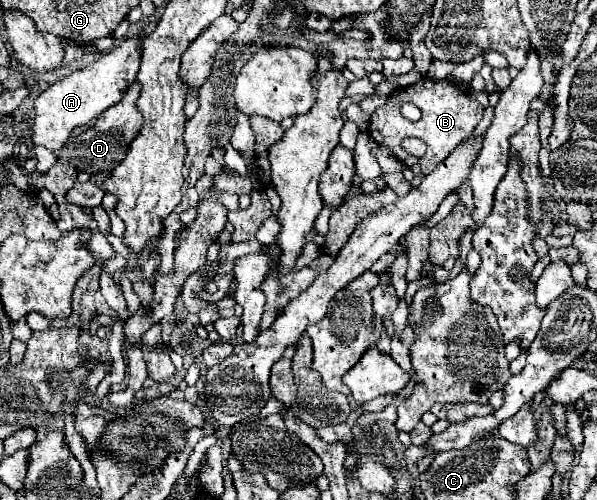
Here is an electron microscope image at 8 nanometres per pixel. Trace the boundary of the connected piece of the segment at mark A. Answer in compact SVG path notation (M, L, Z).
M131 37L125 39L115 51L109 55L101 55L89 67L71 73L69 77L53 83L35 99L35 117L31 127L31 143L43 145L51 151L57 151L65 145L73 129L85 127L93 123L107 107L117 103L127 87L137 79L139 63L141 63L141 39Z

